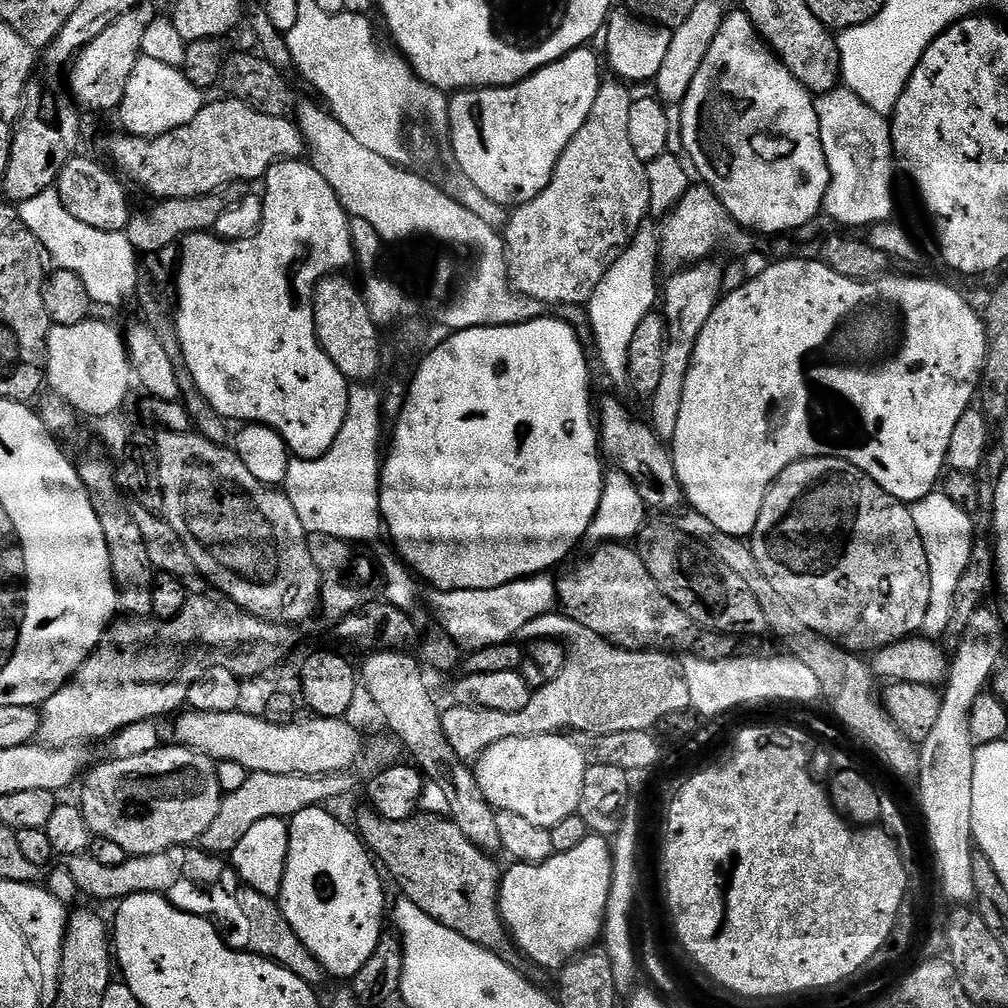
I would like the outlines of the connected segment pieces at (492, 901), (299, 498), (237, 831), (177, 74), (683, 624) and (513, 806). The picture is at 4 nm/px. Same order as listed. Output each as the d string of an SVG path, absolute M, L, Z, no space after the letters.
M371 806L363 807L356 812L355 831L364 841L364 847L382 865L383 871L387 875L389 872L396 879L397 886L404 891L401 892L403 899L414 902L418 910L430 914L434 922L442 922L442 926L462 934L462 938L490 950L508 964L519 965L522 953L512 943L512 937L508 935L508 927L500 917L502 872L501 869L496 869L496 864L492 861L495 859L478 846L474 846L474 842L470 842L470 838L466 838L466 834L462 834L462 830L458 830L456 823L448 816L417 814L409 820L387 820L379 816Z
M360 382L348 393L348 413L342 422L342 430L326 454L317 460L289 459L288 473L282 488L290 498L302 526L309 534L326 534L349 542L356 540L376 540L382 536L382 517L380 515L380 470L382 467L382 448L380 452L380 424L384 420L384 402L381 389L371 388L368 382Z
M351 771L331 772L329 776L295 776L294 774L262 774L253 772L238 790L227 793L220 801L218 818L210 822L210 830L199 840L199 847L213 854L235 853L238 842L246 835L246 830L262 818L290 818L307 808L327 805L327 800L336 800L344 796L356 780Z
M141 55L140 60L134 66L134 74L130 74L130 82L126 82L126 94L124 95L124 100L122 103L120 103L118 117L120 116L121 122L124 123L123 131L125 133L134 136L162 136L167 132L174 131L178 126L186 126L186 122L190 122L194 118L194 114L198 114L198 110L203 108L206 103L205 97L202 98L200 96L203 96L201 89L193 86L191 82L184 76L184 73L180 68L171 68L170 65L165 64L165 62L156 62L152 58Z
M609 542L599 545L593 556L588 556L577 568L572 568L564 577L559 577L556 585L556 599L563 615L574 618L574 622L582 622L586 630L594 630L604 640L609 640L617 648L629 648L631 652L659 650L669 654L691 654L701 656L703 660L721 660L737 651L737 641L731 636L719 632L709 632L687 616L686 613L650 578L650 570L646 570L646 562L642 562L639 551L624 542Z
M553 734L551 736L527 736L526 738L502 738L502 742L494 742L494 746L480 755L475 761L474 771L478 786L482 786L482 794L492 803L497 812L509 812L534 822L534 826L553 828L562 822L562 818L570 818L580 811L582 798L582 778L586 761L584 749L572 740L568 734Z

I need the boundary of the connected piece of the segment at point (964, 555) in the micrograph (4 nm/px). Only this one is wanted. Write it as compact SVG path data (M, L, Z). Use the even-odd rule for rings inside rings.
M943 490L934 491L926 498L917 500L911 505L911 510L914 526L918 526L918 534L922 538L922 546L926 546L926 558L930 566L930 606L926 610L926 622L922 632L925 637L940 638L947 630L958 582L970 562L973 517L954 502L950 502Z

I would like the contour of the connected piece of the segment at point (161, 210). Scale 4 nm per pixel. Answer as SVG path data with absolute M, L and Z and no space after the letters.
M241 182L210 196L199 196L189 200L186 198L161 200L155 205L157 208L153 210L152 216L133 215L128 221L127 238L135 246L137 253L160 252L163 248L170 247L175 240L176 243L183 241L184 237L192 232L212 232L224 211L241 196L249 195L249 192L249 185Z

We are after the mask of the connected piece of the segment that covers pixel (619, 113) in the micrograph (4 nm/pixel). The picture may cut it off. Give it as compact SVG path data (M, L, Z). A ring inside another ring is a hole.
M612 78L609 84L608 81L601 83L600 89L598 90L598 98L594 98L594 106L590 109L590 118L586 118L582 130L578 130L578 134L574 134L570 146L566 146L562 158L558 158L558 166L554 170L554 174L550 178L546 190L542 190L542 194L538 194L538 198L534 198L528 204L521 204L519 208L515 209L508 217L507 227L503 229L502 235L506 249L508 279L511 280L512 286L516 291L530 298L538 298L545 306L552 306L552 304L587 305L588 299L594 294L598 282L602 282L602 278L606 274L608 267L631 244L633 234L640 229L640 225L645 223L646 217L649 215L651 200L650 182L647 181L647 170L644 163L638 158L638 154L634 154L634 146L630 146L630 110L632 109L634 96L633 93L628 93L628 88L629 85L627 83L621 82L616 78Z

